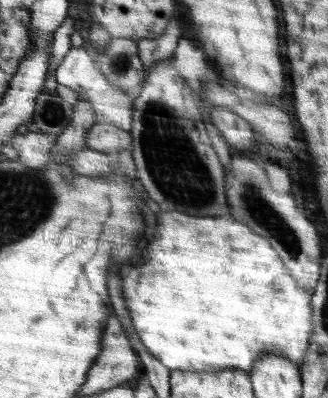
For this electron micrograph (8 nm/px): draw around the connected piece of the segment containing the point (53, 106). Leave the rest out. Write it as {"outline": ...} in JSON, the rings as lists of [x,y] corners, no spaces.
{"outline":[[[43,88],[38,97],[35,123],[42,133],[62,136],[74,120],[74,105],[68,102],[58,90]]]}

